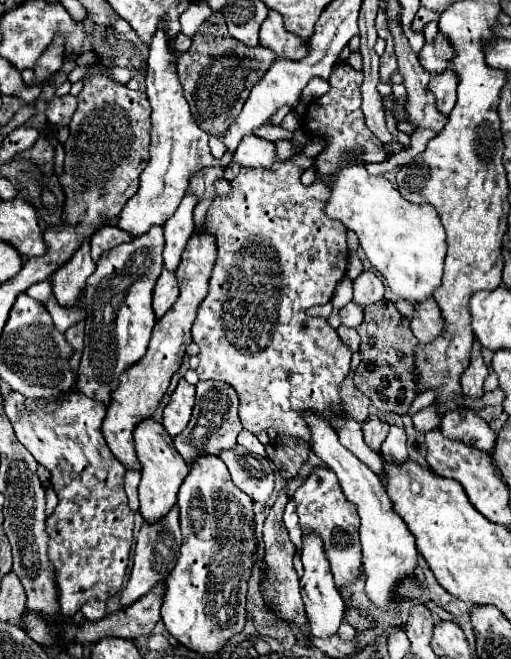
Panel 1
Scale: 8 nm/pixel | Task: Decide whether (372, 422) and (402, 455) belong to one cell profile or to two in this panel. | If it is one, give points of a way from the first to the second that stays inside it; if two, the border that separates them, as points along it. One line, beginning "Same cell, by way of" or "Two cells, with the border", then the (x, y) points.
Two cells, with the border (380, 453), (382, 443), (384, 442), (384, 439), (388, 436), (391, 423)

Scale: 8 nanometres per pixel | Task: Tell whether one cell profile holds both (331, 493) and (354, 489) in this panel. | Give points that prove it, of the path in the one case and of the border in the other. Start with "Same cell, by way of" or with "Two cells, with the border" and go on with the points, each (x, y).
Two cells, with the border (327, 468), (338, 477), (342, 493), (344, 493), (346, 499), (357, 507), (360, 518), (359, 540), (362, 552), (362, 566)

